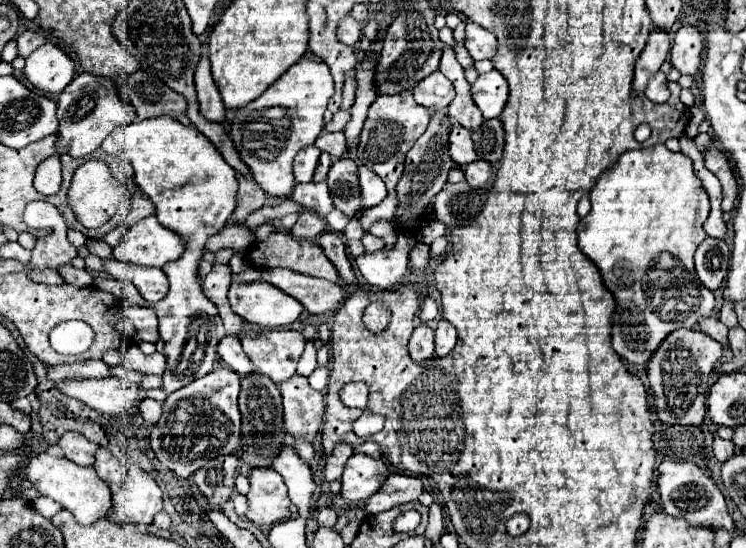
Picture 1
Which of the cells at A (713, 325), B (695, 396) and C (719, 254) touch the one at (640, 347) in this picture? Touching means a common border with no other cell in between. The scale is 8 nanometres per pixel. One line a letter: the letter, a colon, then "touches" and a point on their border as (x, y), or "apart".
A: touches (699, 319)
B: touches (664, 339)
C: touches (693, 259)

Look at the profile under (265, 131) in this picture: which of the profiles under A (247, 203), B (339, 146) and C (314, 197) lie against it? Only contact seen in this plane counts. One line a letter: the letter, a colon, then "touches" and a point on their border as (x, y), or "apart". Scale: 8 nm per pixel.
A: touches (260, 186)
B: touches (318, 136)
C: touches (291, 190)

